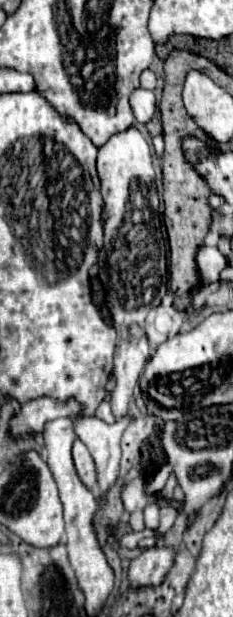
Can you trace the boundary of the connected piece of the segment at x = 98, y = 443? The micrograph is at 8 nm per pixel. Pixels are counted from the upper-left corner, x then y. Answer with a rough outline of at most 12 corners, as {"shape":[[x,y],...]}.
{"shape":[[77,417],[75,435],[91,451],[101,491],[119,473],[125,421]]}

